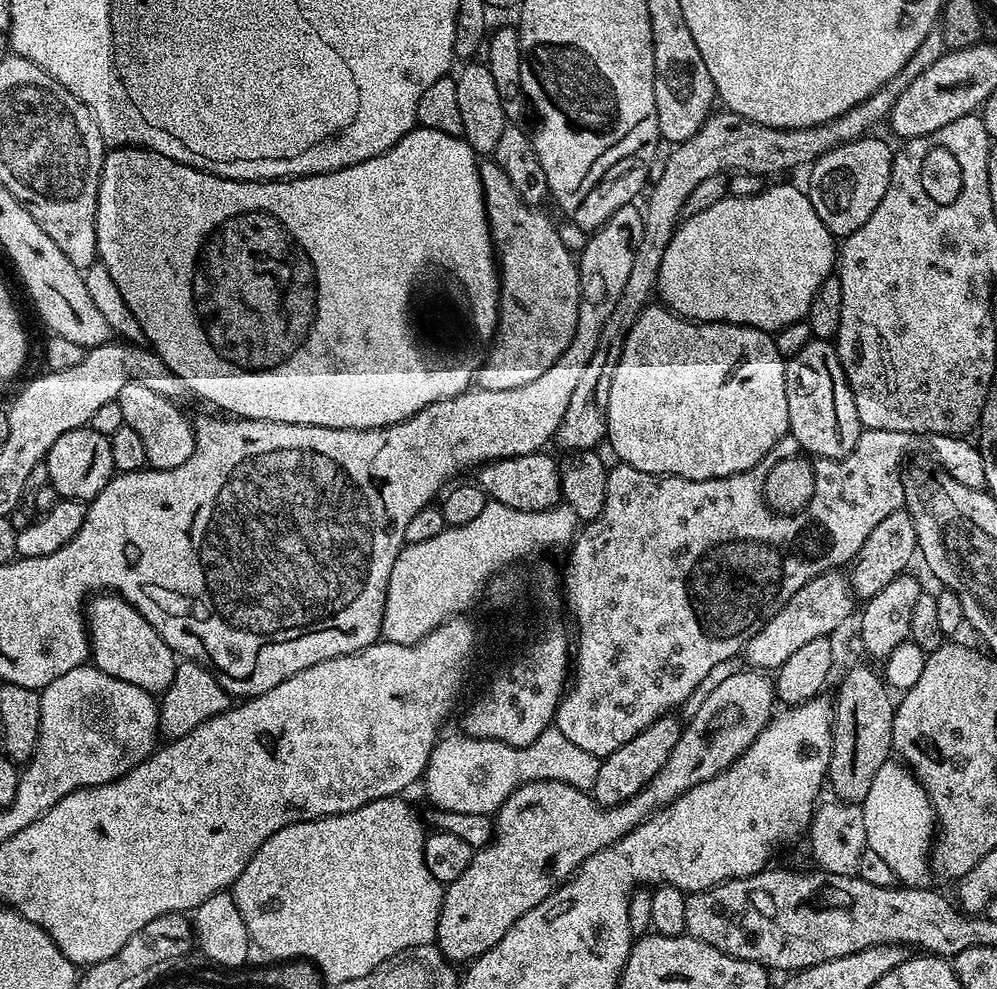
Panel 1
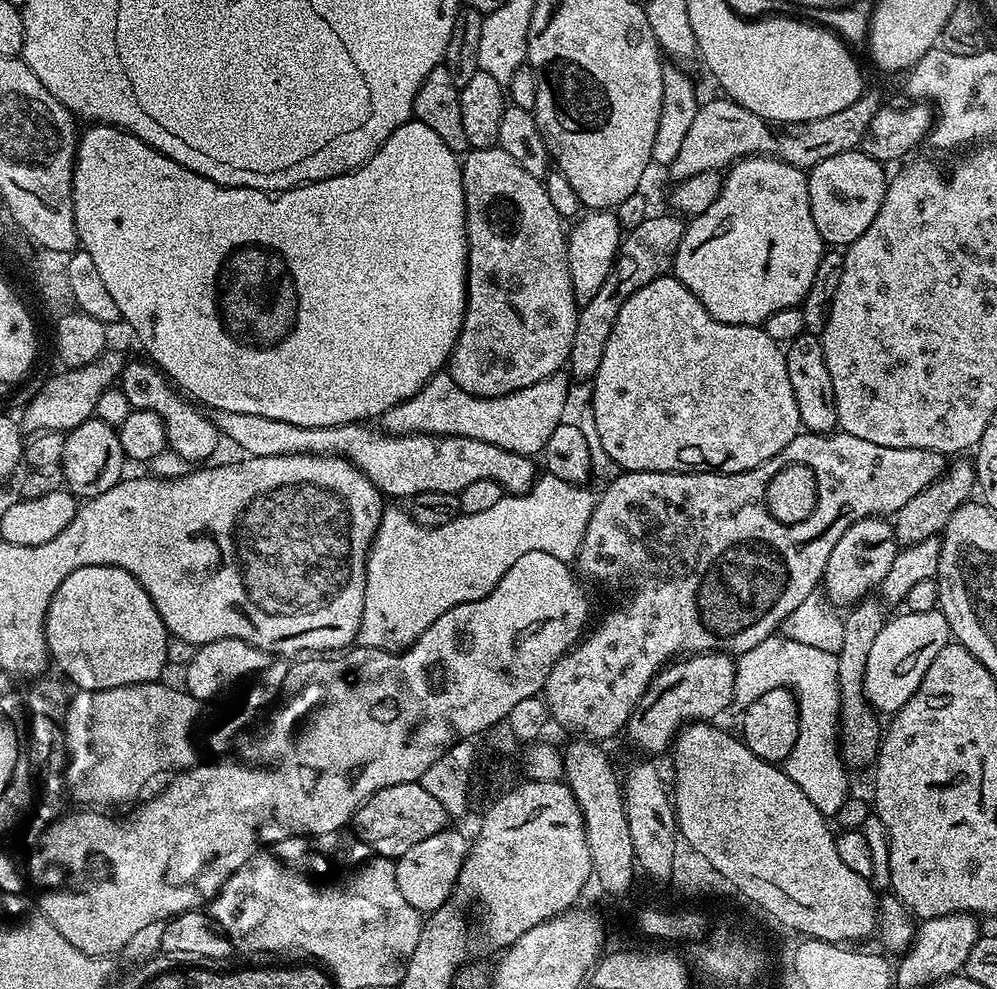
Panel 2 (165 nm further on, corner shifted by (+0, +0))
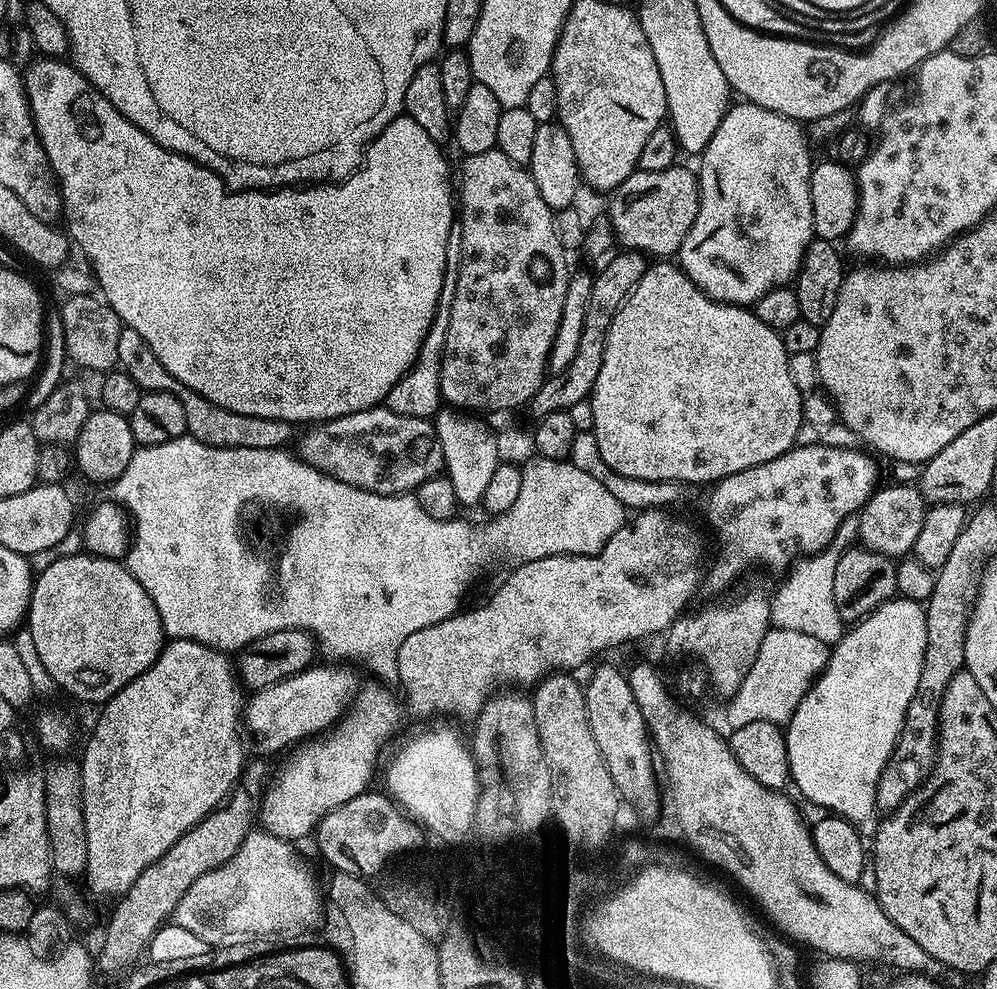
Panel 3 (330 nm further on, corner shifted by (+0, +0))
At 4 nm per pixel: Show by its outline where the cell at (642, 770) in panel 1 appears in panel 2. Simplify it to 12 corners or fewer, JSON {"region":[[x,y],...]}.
{"region":[[688,654],[660,669],[629,736],[667,753],[686,722],[734,704],[737,661]]}

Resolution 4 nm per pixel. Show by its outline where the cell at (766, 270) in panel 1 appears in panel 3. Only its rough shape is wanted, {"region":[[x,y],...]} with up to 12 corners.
{"region":[[725,112],[678,264],[752,306],[814,238],[797,121]]}

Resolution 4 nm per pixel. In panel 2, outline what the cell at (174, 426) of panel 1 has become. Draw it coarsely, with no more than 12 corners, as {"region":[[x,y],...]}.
{"region":[[129,359],[118,386],[154,410],[181,461],[211,461],[219,430],[155,364]]}

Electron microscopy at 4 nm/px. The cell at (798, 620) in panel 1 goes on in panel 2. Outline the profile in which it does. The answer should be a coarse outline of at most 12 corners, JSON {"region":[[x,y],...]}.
{"region":[[854,522],[822,581],[844,610],[879,589],[898,551],[893,525]]}

